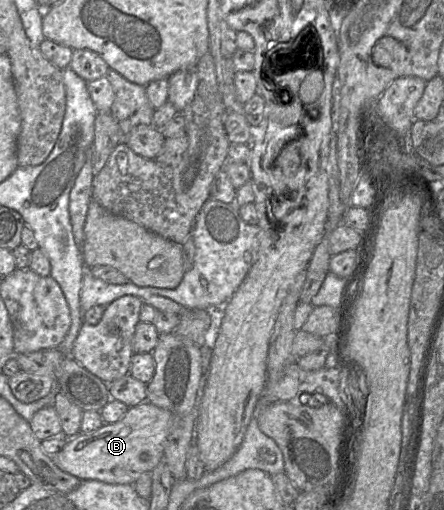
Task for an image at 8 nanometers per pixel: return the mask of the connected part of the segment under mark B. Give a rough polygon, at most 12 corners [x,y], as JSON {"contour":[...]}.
{"contour":[[148,401],[51,456],[80,480],[133,484],[163,459],[171,413]]}

